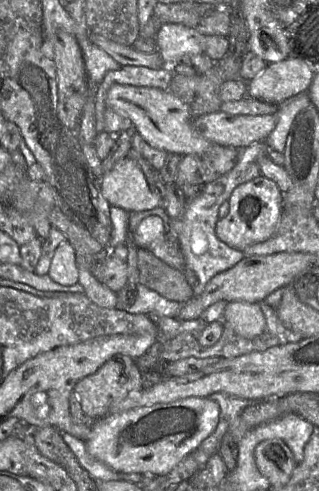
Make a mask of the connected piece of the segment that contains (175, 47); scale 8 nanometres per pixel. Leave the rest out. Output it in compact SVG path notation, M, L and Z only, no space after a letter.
M178 23L162 25L155 43L164 62L163 68L173 68L185 55L205 52L205 37L192 27Z

